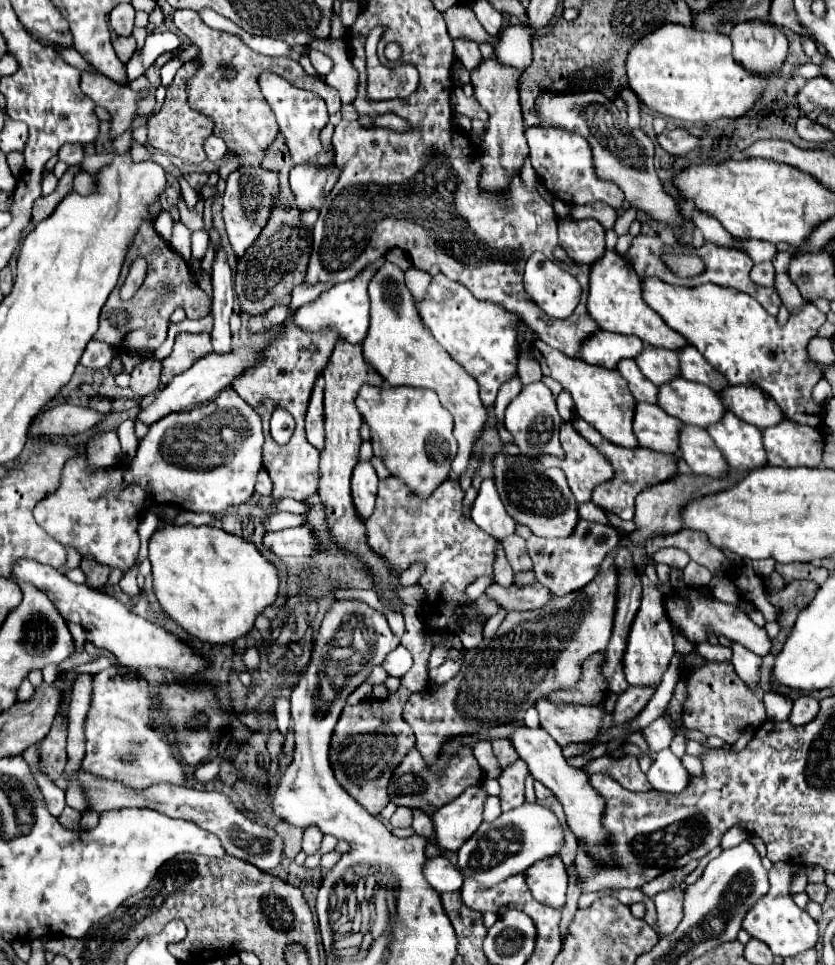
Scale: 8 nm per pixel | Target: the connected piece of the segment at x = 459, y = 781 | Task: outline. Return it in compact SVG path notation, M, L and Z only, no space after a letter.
M460 747L458 755L450 759L450 765L444 771L442 779L436 779L436 775L426 767L422 755L416 749L410 749L406 759L402 759L402 763L396 767L396 771L392 775L392 781L388 785L388 797L394 805L404 805L404 807L410 807L410 809L436 811L444 803L450 803L452 799L456 799L468 787L480 783L482 779L484 779L484 775L482 775L482 771L478 767L478 761L474 759L470 747Z

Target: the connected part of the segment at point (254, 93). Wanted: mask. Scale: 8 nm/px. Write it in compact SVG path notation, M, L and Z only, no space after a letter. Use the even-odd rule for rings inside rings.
M178 9L174 13L174 25L200 49L202 67L188 83L188 99L192 109L210 115L216 123L214 135L226 141L228 151L240 157L242 167L258 167L262 163L262 155L266 147L276 139L278 135L278 123L274 117L270 117L268 105L262 101L262 93L258 87L258 75L264 71L278 73L282 79L290 79L292 85L302 89L312 89L312 77L304 73L304 69L288 59L288 57L264 57L254 51L250 51L240 37L214 31L206 27L196 11L190 9ZM266 133L270 139L266 141Z

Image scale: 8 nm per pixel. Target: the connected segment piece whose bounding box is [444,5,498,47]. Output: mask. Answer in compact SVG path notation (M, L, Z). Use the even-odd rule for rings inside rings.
M454 5L444 13L446 25L448 25L448 33L452 39L458 37L466 37L470 41L476 43L490 43L494 47L494 43L498 43L498 37L492 37L484 31L484 27L480 25L480 21L476 19L474 11L468 5Z

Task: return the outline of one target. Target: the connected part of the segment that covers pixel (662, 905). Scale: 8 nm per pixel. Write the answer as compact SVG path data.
M672 887L654 897L658 909L658 927L662 935L672 933L684 917L684 891L680 887Z

